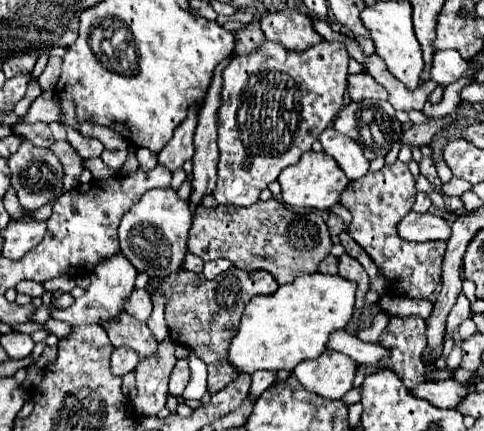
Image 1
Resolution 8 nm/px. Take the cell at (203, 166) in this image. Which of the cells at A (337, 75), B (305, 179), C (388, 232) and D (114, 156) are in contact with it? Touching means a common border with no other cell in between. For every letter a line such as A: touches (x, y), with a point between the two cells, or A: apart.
A: touches (217, 125)
B: apart
C: apart
D: apart

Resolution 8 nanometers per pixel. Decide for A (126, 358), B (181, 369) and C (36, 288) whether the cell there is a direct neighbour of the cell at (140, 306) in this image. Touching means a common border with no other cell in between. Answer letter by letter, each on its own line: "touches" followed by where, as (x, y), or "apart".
A: apart
B: apart
C: apart

